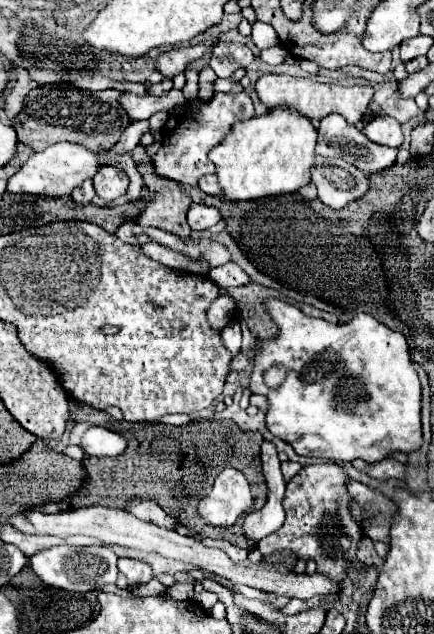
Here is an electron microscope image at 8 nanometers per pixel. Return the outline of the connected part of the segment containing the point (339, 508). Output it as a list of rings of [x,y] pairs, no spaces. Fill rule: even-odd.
[[[303,465],[303,469],[287,483],[287,493],[283,499],[287,519],[283,527],[261,539],[257,545],[261,555],[291,551],[303,561],[313,559],[317,563],[317,571],[333,579],[335,585],[339,585],[339,591],[327,595],[329,603],[339,601],[343,583],[349,581],[349,567],[357,555],[359,539],[363,537],[355,519],[351,519],[351,511],[347,511],[347,503],[351,503],[351,495],[347,491],[349,481],[351,479],[347,475],[347,469],[341,465]]]

